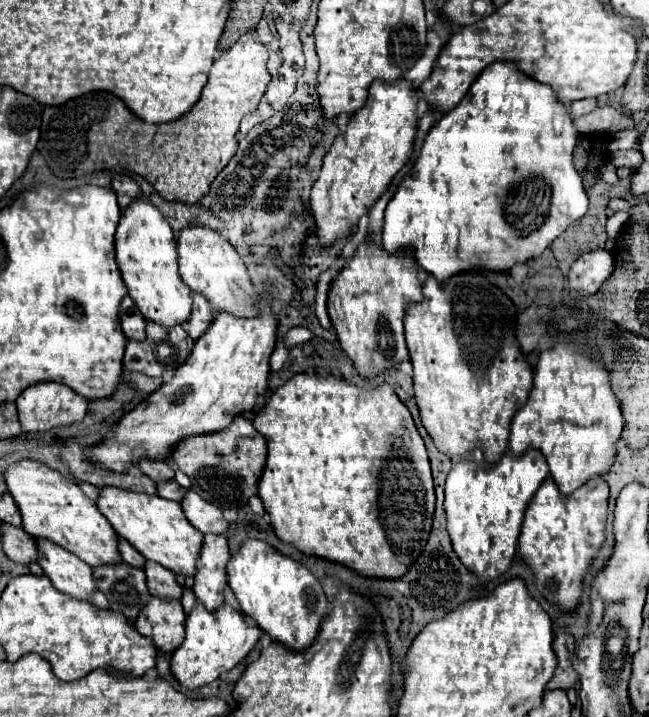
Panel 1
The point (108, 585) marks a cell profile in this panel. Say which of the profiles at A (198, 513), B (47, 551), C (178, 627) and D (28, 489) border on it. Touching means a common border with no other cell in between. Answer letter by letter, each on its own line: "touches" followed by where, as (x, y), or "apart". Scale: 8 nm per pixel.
A: apart
B: touches (93, 578)
C: touches (142, 608)
D: touches (107, 563)

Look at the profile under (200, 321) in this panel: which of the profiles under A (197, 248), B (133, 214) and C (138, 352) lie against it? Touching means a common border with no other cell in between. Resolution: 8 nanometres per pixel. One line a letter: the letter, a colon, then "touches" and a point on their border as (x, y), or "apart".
A: touches (204, 297)
B: touches (190, 310)
C: touches (187, 332)

